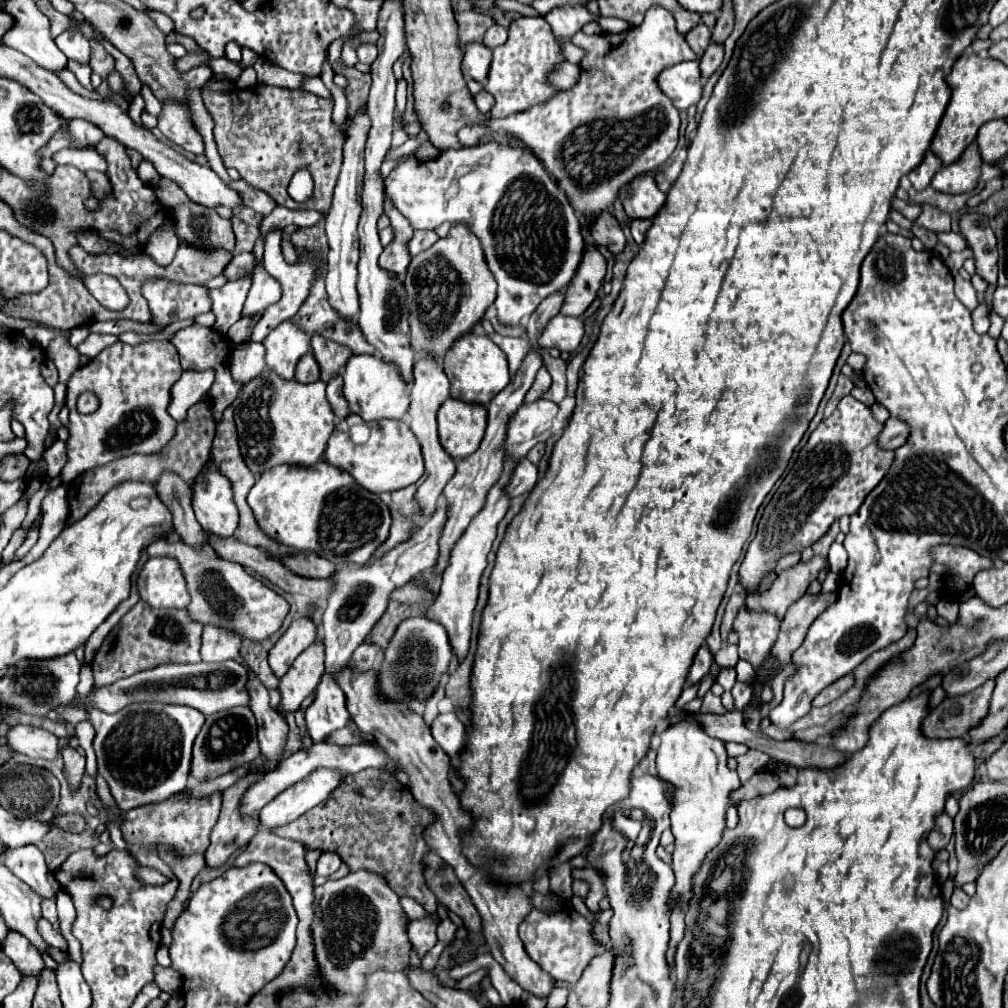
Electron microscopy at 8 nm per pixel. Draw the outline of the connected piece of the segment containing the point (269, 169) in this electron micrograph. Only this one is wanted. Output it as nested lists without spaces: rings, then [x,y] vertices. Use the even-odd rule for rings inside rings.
[[[263,83],[221,93],[201,87],[201,97],[215,121],[215,143],[225,167],[235,167],[247,183],[267,191],[281,207],[329,211],[345,143],[343,133],[333,125],[331,101],[309,91],[291,91]],[[297,169],[307,169],[315,181],[313,197],[307,203],[295,203],[287,195],[287,185]]]

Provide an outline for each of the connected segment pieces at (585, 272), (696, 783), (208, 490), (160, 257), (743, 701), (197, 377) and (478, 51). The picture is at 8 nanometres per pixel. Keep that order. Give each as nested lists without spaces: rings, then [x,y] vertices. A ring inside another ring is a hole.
[[[587,245],[579,271],[575,273],[575,279],[571,281],[571,285],[567,285],[565,303],[561,307],[561,313],[581,317],[585,313],[585,309],[597,297],[605,271],[607,271],[605,257],[597,251],[595,245]]]
[[[685,719],[677,725],[671,725],[661,733],[661,747],[657,751],[657,777],[675,789],[669,791],[671,799],[671,831],[675,835],[673,851],[673,871],[675,885],[671,889],[669,909],[677,905],[687,909],[693,899],[693,877],[699,873],[707,853],[719,843],[725,831],[725,815],[731,807],[731,793],[741,787],[737,771],[727,767],[725,745],[719,739],[709,737],[695,719]]]
[[[215,465],[197,475],[193,483],[193,511],[203,531],[219,537],[231,537],[239,525],[231,483]]]
[[[173,221],[173,223],[167,223],[165,227],[159,227],[159,231],[155,231],[149,237],[149,243],[145,245],[145,253],[159,267],[167,267],[175,259],[177,247],[179,247],[179,239],[175,235],[175,221]]]
[[[737,681],[731,693],[733,693],[733,699],[735,699],[735,711],[741,711],[749,703],[749,699],[753,695],[753,685]]]
[[[207,369],[207,371],[183,371],[179,381],[171,389],[171,403],[167,409],[169,415],[177,423],[181,423],[181,419],[187,417],[189,407],[193,407],[203,397],[207,397],[213,379],[215,379],[215,375],[211,369]]]
[[[467,43],[463,59],[463,75],[479,83],[487,81],[487,71],[491,65],[491,49],[483,43]]]

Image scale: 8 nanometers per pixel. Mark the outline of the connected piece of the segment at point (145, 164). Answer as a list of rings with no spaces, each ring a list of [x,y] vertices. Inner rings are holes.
[[[143,159],[143,161],[139,163],[137,173],[139,173],[139,177],[141,177],[145,183],[149,183],[149,185],[157,185],[157,183],[159,183],[159,179],[161,179],[161,175],[155,171],[153,163],[151,163],[151,161],[147,161],[147,159]]]

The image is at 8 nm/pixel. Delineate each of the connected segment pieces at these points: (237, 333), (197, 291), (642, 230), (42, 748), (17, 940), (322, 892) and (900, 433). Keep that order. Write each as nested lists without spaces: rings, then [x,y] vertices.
[[[243,315],[231,329],[229,329],[229,339],[233,339],[233,343],[241,345],[247,343],[251,337],[251,323],[253,323],[253,315]]]
[[[149,281],[143,285],[143,293],[145,299],[149,303],[149,311],[151,311],[151,323],[153,325],[169,325],[169,321],[183,321],[183,319],[193,319],[199,313],[207,313],[211,311],[211,303],[207,297],[207,289],[199,287],[199,285],[183,285],[183,283],[173,283],[173,281]]]
[[[635,219],[631,223],[631,235],[633,235],[635,243],[641,245],[645,241],[645,233],[647,233],[649,227],[651,227],[651,219]]]
[[[15,725],[7,735],[9,745],[33,759],[47,759],[53,761],[59,757],[59,743],[57,737],[45,729],[31,727],[31,725]]]
[[[9,931],[3,941],[3,951],[19,967],[23,975],[39,975],[43,971],[43,955],[17,931]]]
[[[355,871],[339,881],[327,881],[315,887],[315,905],[317,913],[311,935],[315,941],[319,975],[323,975],[327,987],[359,995],[365,987],[365,975],[379,969],[405,971],[411,951],[407,937],[409,919],[399,905],[399,897],[387,887],[381,875]]]
[[[889,417],[885,421],[885,429],[879,437],[879,445],[885,449],[897,449],[907,441],[909,433],[911,433],[911,429],[907,427],[907,423],[903,423],[903,419]]]

